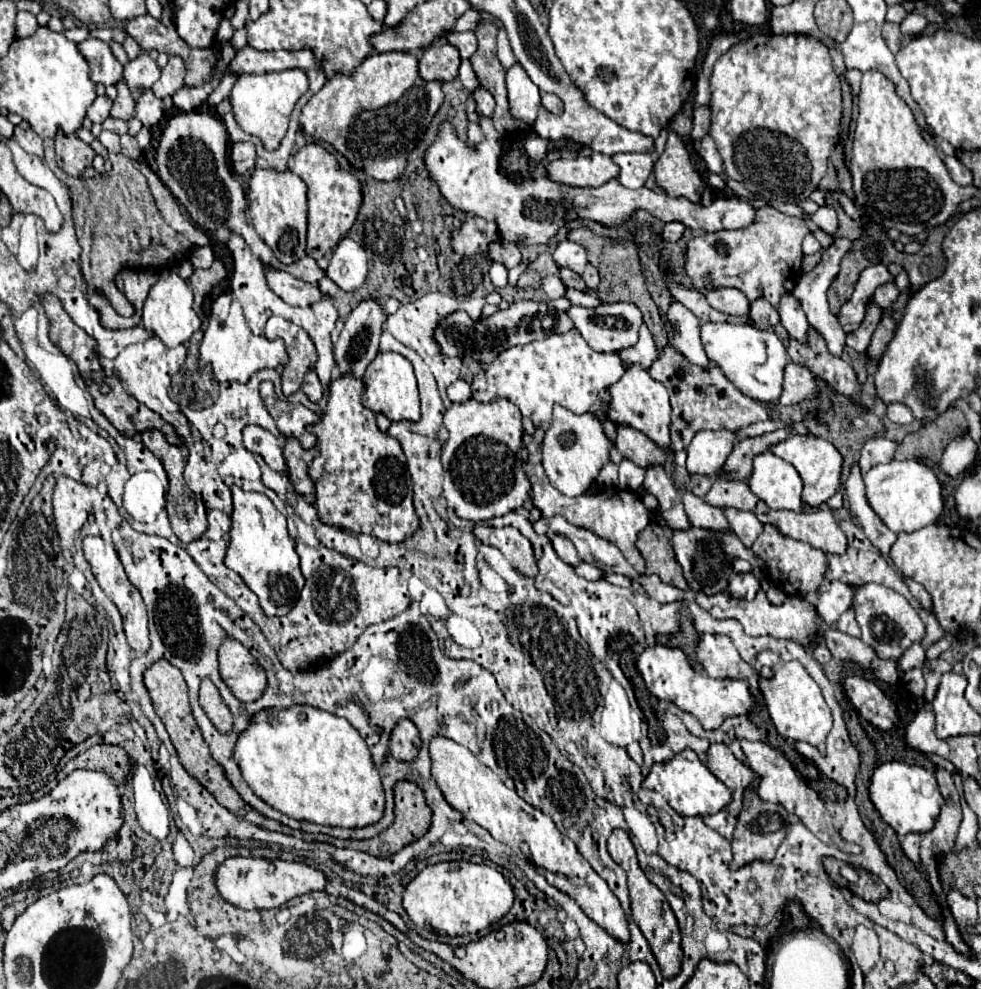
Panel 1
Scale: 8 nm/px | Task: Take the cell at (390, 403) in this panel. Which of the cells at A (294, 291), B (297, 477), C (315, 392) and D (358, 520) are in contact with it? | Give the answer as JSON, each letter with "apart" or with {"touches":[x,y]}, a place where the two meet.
{"A":"apart","B":"apart","C":"apart","D":{"touches":[362,397]}}

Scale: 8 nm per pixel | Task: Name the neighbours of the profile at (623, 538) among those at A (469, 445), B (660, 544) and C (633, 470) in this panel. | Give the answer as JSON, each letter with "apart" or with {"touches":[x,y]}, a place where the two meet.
{"A":{"touches":[527,476]},"B":{"touches":[638,549]},"C":{"touches":[626,489]}}

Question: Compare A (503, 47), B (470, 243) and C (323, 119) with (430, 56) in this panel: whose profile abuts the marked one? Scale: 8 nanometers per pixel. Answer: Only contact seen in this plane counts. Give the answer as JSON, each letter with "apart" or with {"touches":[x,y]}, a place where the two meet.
{"A":"apart","B":"apart","C":{"touches":[421,76]}}

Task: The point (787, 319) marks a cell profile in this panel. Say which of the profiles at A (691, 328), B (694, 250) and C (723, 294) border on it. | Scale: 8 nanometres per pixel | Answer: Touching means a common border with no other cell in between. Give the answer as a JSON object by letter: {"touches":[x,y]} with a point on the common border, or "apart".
{"A":"apart","B":{"touches":[782,294]},"C":"apart"}

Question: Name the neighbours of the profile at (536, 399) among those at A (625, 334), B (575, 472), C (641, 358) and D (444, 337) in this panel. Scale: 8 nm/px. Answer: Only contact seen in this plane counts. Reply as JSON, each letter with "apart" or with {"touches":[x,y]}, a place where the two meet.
{"A":{"touches":[591,346]},"B":{"touches":[568,410]},"C":{"touches":[621,361]},"D":{"touches":[527,344]}}

